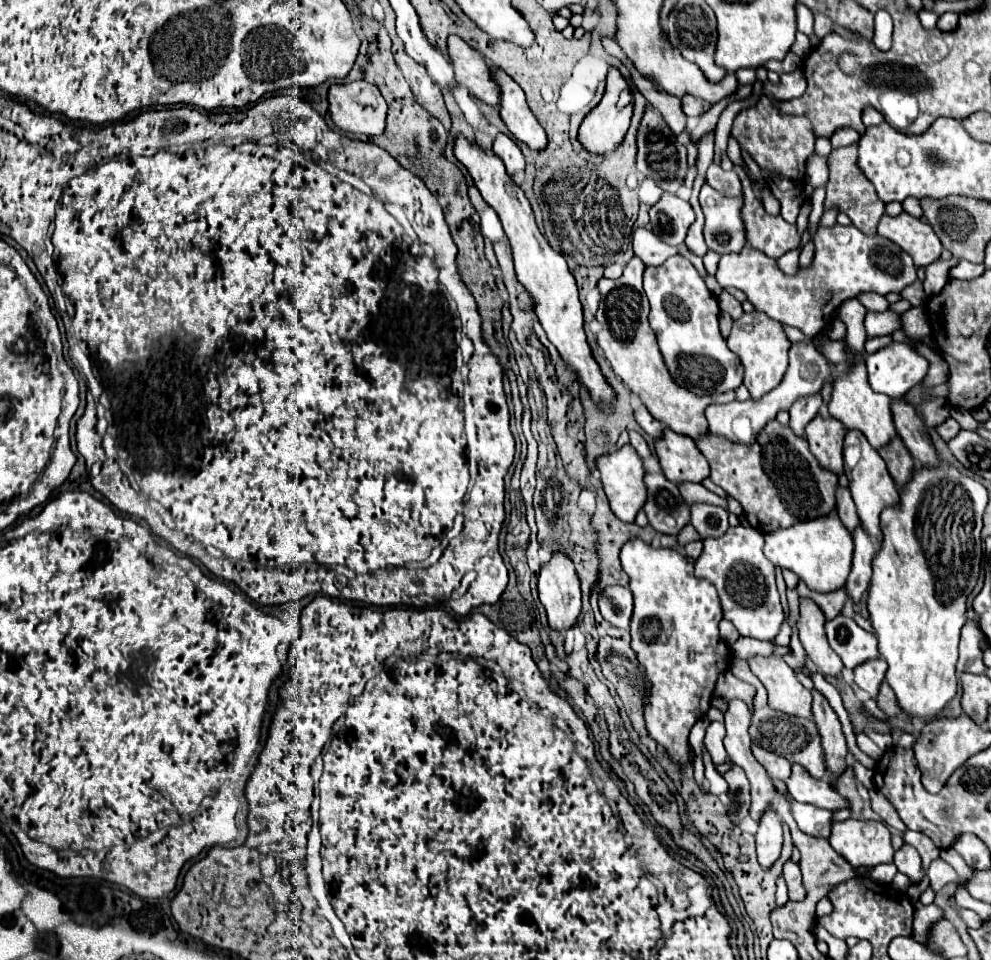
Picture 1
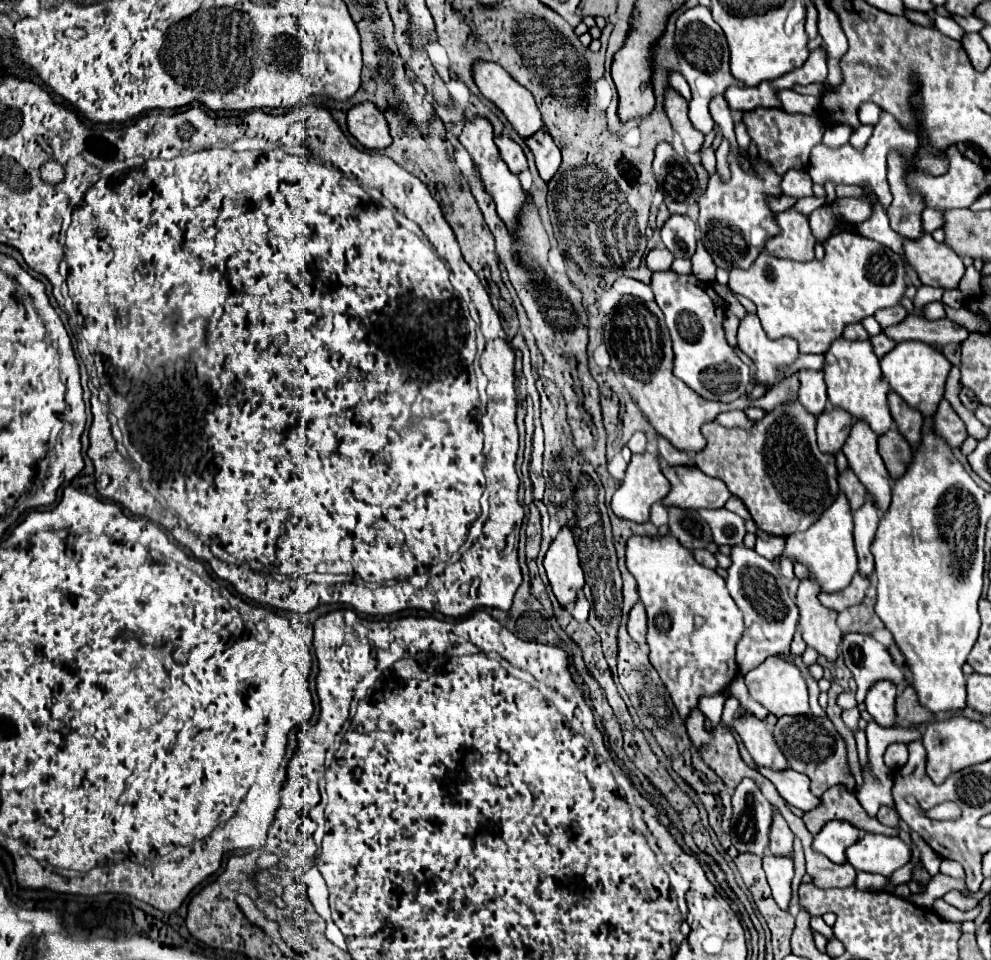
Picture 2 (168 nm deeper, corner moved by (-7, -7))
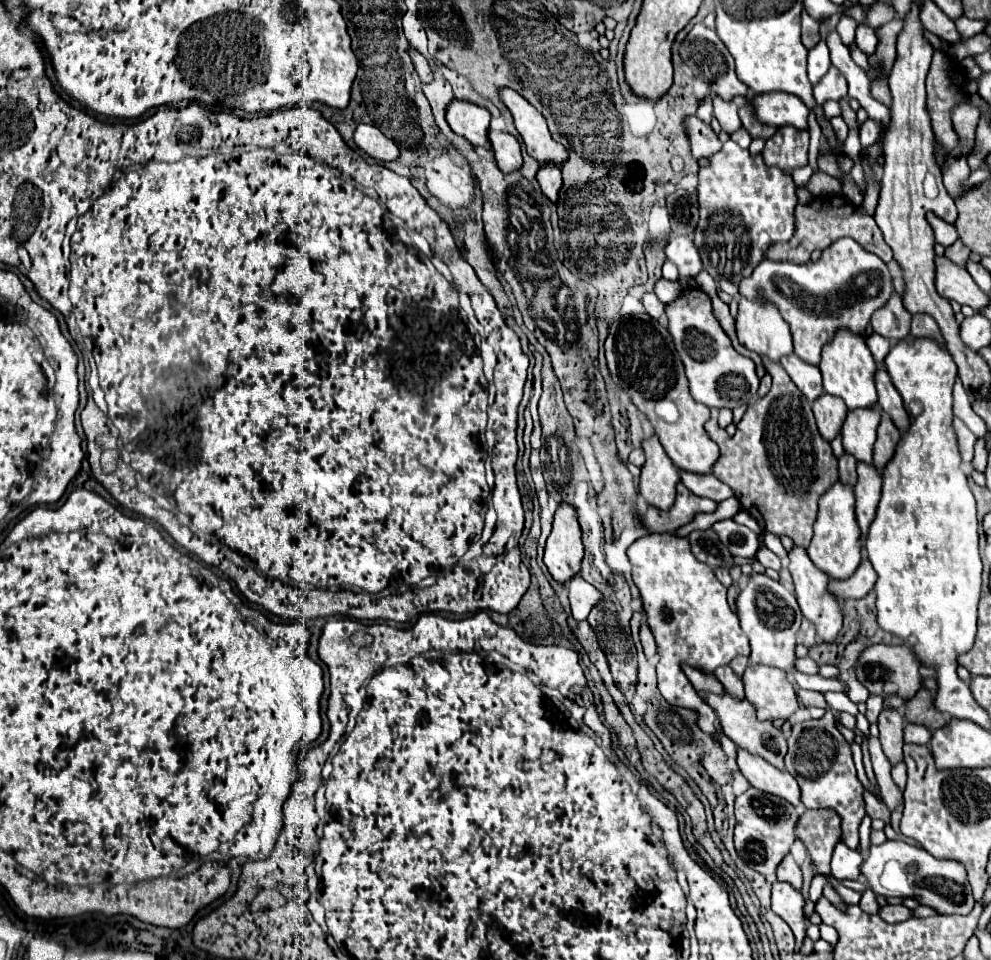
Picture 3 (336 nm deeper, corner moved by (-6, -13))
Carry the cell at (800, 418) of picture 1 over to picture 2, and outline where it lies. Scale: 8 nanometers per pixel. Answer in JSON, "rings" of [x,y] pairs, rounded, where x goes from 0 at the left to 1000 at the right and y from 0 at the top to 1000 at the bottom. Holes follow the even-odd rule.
{"rings":[[[807,385],[807,406],[805,417],[807,421],[821,433],[827,433],[827,429],[834,427],[834,400],[831,390],[821,385]]]}

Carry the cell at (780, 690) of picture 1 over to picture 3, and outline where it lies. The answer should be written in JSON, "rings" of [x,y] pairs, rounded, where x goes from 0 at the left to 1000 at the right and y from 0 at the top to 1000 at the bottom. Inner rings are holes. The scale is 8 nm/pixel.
{"rings":[[[756,694],[750,702],[750,713],[752,727],[762,733],[766,750],[794,750],[806,738],[802,717],[790,698],[776,694]]]}

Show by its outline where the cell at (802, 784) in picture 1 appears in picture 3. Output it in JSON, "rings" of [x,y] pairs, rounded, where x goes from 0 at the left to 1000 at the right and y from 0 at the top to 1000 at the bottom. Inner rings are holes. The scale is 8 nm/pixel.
{"rings":[[[744,779],[744,798],[746,804],[756,813],[756,817],[768,825],[782,827],[800,840],[806,838],[806,819],[794,802],[780,800],[768,788],[756,785],[750,779]]]}

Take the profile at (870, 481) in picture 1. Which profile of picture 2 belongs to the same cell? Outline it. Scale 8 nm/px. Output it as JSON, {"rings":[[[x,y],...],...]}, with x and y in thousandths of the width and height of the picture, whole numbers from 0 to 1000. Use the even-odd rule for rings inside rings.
{"rings":[[[864,440],[850,471],[856,477],[860,492],[872,504],[880,523],[884,523],[886,533],[894,535],[898,527],[898,496],[884,469],[884,460],[886,454],[876,446],[876,442]]]}

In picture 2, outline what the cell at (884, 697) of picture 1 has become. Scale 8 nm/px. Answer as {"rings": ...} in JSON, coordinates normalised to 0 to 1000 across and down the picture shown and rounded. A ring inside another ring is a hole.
{"rings":[[[914,715],[904,725],[904,748],[908,752],[916,752],[916,754],[930,754],[930,752],[940,750],[942,746],[926,733],[924,721],[918,715]]]}

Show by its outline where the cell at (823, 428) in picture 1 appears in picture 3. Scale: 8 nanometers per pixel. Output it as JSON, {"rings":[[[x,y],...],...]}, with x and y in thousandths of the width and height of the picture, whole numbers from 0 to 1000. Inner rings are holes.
{"rings":[[[828,410],[820,419],[820,431],[824,438],[824,446],[832,458],[841,458],[853,440],[855,423],[851,423],[851,417],[839,415],[837,410]]]}

